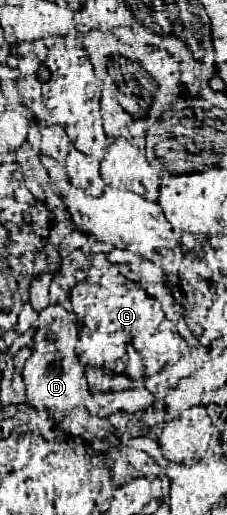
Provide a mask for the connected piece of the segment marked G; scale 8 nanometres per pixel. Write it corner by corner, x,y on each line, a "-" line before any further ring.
109,264
97,284
83,280
75,284
71,292
71,308
83,322
81,362
91,368
103,368
133,378
151,376
179,360
189,346
177,334
175,324
163,316
159,302
121,274
123,266

